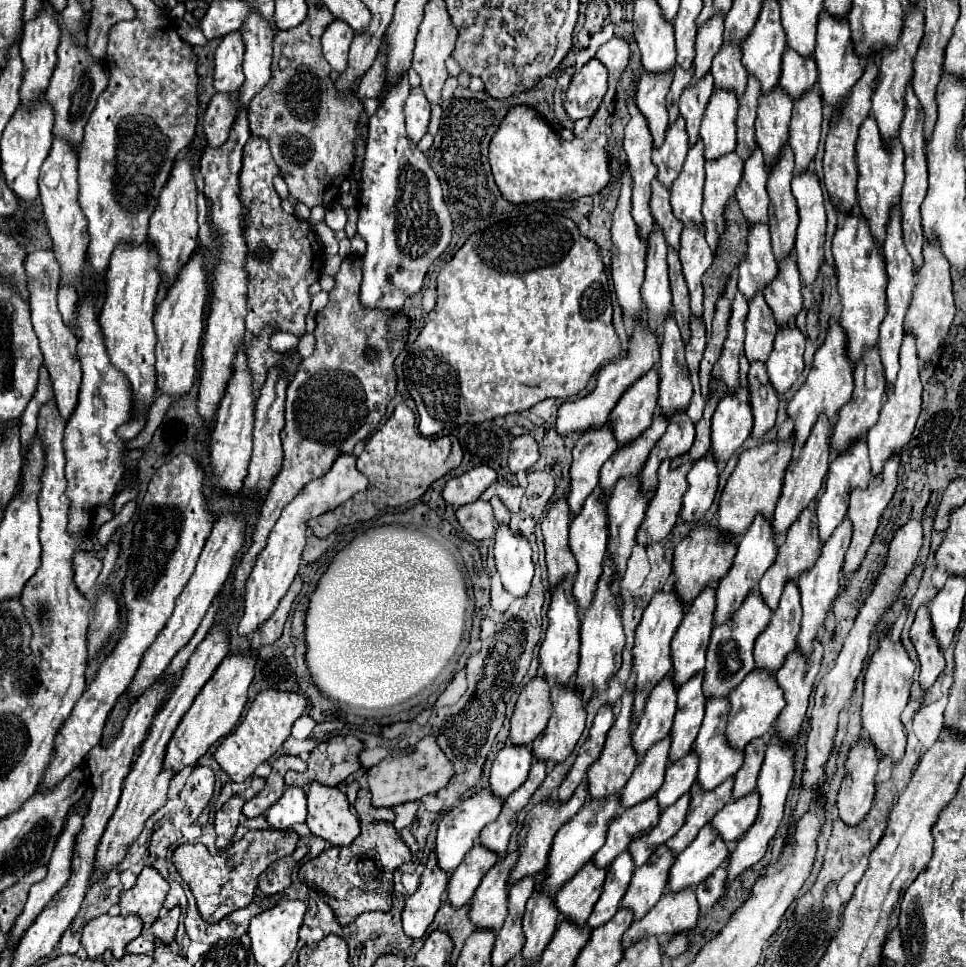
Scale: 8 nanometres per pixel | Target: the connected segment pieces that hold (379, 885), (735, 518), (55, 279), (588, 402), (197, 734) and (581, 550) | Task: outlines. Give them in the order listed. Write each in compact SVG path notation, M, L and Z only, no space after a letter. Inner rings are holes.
M361 788L357 802L355 802L355 810L361 820L361 834L355 838L355 842L349 844L349 848L347 846L327 848L315 860L309 860L309 862L301 864L301 868L299 868L299 878L305 884L321 890L327 896L327 902L331 904L341 926L349 926L363 912L373 912L373 910L387 912L391 908L393 884L383 884L383 882L385 880L391 882L393 872L401 864L411 862L411 850L407 848L407 844L401 838L397 838L397 832L369 832L377 824L381 824L383 830L393 826L391 822L381 820L381 818L393 818L391 808L373 808L369 790ZM371 814L377 814L375 818L379 818L379 820L371 820Z
M787 438L783 442L767 442L759 448L745 450L739 456L739 464L733 470L733 474L729 476L727 486L719 500L719 530L725 536L731 534L731 536L739 538L751 526L755 516L763 516L763 518L771 520L775 504L781 496L783 476L791 462L791 452L793 452L791 438Z
M37 250L29 252L27 256L27 282L29 282L29 304L31 304L31 320L35 334L41 342L41 352L45 358L45 366L51 374L53 380L53 390L55 390L55 402L59 408L59 414L63 420L71 416L71 412L77 406L77 392L81 384L81 364L77 358L77 340L71 334L71 330L63 324L63 318L57 310L57 286L59 286L59 262L55 258L53 250Z
M637 322L631 342L629 342L629 354L623 360L615 360L607 366L601 368L599 378L597 378L597 388L575 400L575 402L563 402L559 408L559 416L557 416L557 434L561 438L569 436L569 434L585 434L591 428L601 428L603 422L607 422L611 410L615 408L615 404L619 402L619 398L623 396L623 392L627 390L627 386L633 386L641 376L645 376L655 364L659 364L659 340L657 336L649 330L647 322Z
M229 654L223 658L211 680L197 694L193 706L181 718L171 742L167 744L165 768L173 768L175 772L179 772L185 766L193 766L213 742L225 738L237 726L241 712L247 704L249 684L255 678L255 664L257 658L251 654Z
M595 492L583 502L583 510L579 512L579 516L575 516L571 520L569 546L571 546L571 552L579 566L579 572L577 572L575 584L573 584L573 594L577 598L577 606L585 612L593 602L599 576L603 574L603 560L607 554L607 510L603 510L603 506L599 506L599 498L595 498Z

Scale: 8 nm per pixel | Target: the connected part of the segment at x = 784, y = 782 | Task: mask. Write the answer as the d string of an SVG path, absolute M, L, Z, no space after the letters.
M771 736L771 742L767 746L765 752L765 762L761 766L759 772L759 780L757 780L757 794L761 798L761 808L757 814L755 824L745 832L743 838L737 840L737 846L733 848L733 852L729 854L727 860L727 884L731 884L745 868L753 866L757 860L761 860L769 848L769 840L775 836L779 822L783 820L783 808L785 808L785 798L787 792L791 788L793 782L793 748L783 748L781 742L777 740L777 736Z

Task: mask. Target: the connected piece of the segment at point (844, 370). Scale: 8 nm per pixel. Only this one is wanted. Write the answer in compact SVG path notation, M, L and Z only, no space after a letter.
M835 324L829 328L823 346L815 352L815 362L807 376L807 382L801 386L801 390L793 396L793 400L787 406L787 416L795 424L793 444L797 448L801 448L807 442L811 428L815 426L815 422L821 414L825 414L829 418L829 422L835 422L839 410L851 400L851 394L853 394L853 366L849 364L847 356L845 356L845 334L843 334L841 326Z

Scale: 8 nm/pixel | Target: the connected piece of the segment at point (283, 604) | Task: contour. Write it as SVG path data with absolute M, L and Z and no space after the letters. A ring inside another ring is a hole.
M297 576L297 578L293 580L293 584L289 586L289 592L285 594L285 598L279 602L277 610L253 632L253 636L251 636L251 648L257 650L257 648L261 648L261 646L273 644L273 642L281 636L283 624L285 624L285 620L287 620L287 614L289 614L289 610L291 610L293 600L295 600L297 594L301 592L301 586L303 586L303 580L301 580L301 576Z

